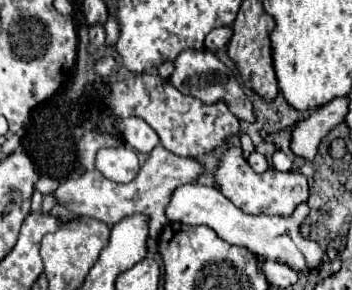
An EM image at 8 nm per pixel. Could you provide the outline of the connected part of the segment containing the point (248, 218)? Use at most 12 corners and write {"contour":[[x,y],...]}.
{"contour":[[181,185],[169,221],[207,225],[259,259],[317,273],[325,251],[299,233],[309,213],[247,215],[221,191]]}

